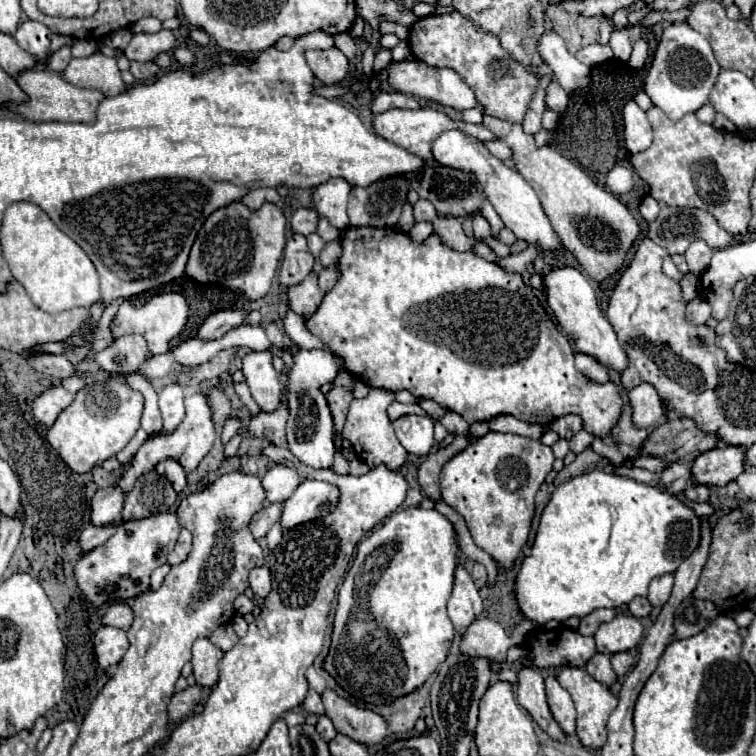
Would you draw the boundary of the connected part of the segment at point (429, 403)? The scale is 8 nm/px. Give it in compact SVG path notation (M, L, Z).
M425 398L419 400L419 406L421 406L421 408L423 408L423 410L433 418L433 420L439 420L439 418L447 412L447 410L441 408L437 402L433 402L433 400L425 400Z

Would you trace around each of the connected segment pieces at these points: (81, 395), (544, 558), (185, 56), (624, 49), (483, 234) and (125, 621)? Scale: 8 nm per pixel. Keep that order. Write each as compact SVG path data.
M109 378L81 388L73 402L59 414L55 424L47 432L47 442L59 452L63 462L75 472L89 472L93 466L103 464L127 446L127 442L139 430L143 412L143 396L129 388L125 380Z
M603 470L585 472L581 476L575 476L573 480L557 486L557 490L553 492L549 504L543 510L543 516L541 516L541 522L539 522L539 528L537 528L537 534L535 534L535 540L533 540L533 546L531 546L531 554L527 558L523 558L521 568L515 576L515 598L517 598L517 604L519 604L519 612L523 614L523 618L531 620L533 624L543 626L549 620L563 622L571 616L583 618L583 616L591 614L597 608L617 608L621 604L629 604L635 596L647 596L647 586L653 578L663 576L663 574L673 574L679 568L679 564L697 550L699 542L701 542L701 518L685 502L681 502L677 496L665 494L659 488L635 482L635 480L625 478L625 476L607 474Z
M177 46L177 48L173 50L173 58L175 58L179 64L183 64L183 66L191 66L191 64L195 62L193 52L189 52L189 50L183 48L183 46Z
M629 28L623 30L613 30L611 32L611 48L613 48L614 58L627 62L632 53L632 45L629 39Z
M475 216L473 228L475 228L475 240L485 240L491 236L491 224L483 216Z
M125 602L111 604L107 608L105 616L103 616L105 626L115 626L115 628L121 628L121 630L129 630L131 622L133 622L133 612Z

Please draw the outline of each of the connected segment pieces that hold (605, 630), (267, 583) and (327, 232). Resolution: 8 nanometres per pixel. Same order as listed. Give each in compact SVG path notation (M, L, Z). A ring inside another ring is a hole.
M619 614L611 622L599 626L599 630L595 632L595 644L599 652L615 654L635 648L641 636L643 636L641 622L635 616Z
M267 566L253 568L251 574L249 574L249 586L257 596L265 598L271 592L271 572L269 572L269 568Z
M319 218L319 228L317 228L317 234L325 240L325 242L331 242L331 240L337 240L339 238L339 230L335 226L329 224L327 218Z

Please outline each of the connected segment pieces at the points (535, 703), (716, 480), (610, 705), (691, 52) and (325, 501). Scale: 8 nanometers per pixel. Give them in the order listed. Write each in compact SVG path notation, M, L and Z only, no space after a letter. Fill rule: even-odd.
M525 666L519 672L517 698L519 698L519 704L533 716L533 720L541 726L543 732L547 732L551 738L559 742L567 740L567 734L561 730L561 726L551 716L551 710L547 706L545 686L543 686L543 676L539 674L537 668Z
M719 444L695 458L691 466L693 484L725 486L743 472L743 448Z
M565 666L559 672L557 680L563 684L563 688L571 694L571 698L575 702L575 708L577 708L577 738L579 738L579 742L583 746L587 746L587 748L593 748L593 750L601 748L605 744L605 740L607 740L607 728L605 728L607 718L617 706L617 698L613 694L613 690L609 686L597 682L593 676L589 676L585 668L575 668L575 666Z
M687 22L671 24L663 30L659 46L653 54L653 64L645 78L645 92L671 120L679 120L689 112L699 110L707 104L707 96L719 76L721 68L711 52L707 38L695 32Z
M303 480L291 498L283 502L281 528L291 530L309 520L323 518L323 514L335 510L337 500L339 490L335 486L319 480Z

